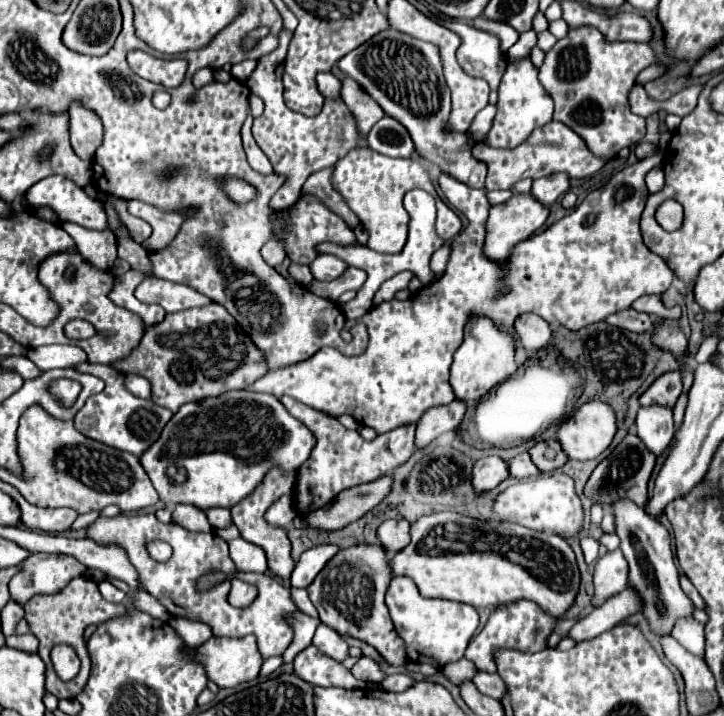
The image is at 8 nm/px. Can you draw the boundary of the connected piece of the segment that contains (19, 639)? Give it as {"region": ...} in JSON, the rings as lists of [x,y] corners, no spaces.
{"region":[[[32,633],[28,635],[14,635],[14,637],[6,637],[6,645],[20,649],[20,651],[28,651],[28,653],[36,653],[38,651],[38,641]]]}

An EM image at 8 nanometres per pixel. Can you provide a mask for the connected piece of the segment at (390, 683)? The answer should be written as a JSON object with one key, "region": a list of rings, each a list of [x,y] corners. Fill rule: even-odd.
{"region":[[[403,673],[387,675],[381,683],[381,687],[386,691],[404,691],[410,685],[414,685],[414,679]]]}

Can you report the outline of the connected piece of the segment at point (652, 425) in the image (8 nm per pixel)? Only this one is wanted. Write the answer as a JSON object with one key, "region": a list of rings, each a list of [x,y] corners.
{"region":[[[660,405],[642,407],[636,419],[636,433],[646,445],[646,449],[650,449],[650,453],[660,457],[668,449],[674,435],[672,409]]]}

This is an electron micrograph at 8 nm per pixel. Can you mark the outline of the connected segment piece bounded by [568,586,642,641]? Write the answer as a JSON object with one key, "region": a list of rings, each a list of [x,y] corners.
{"region":[[[627,586],[621,593],[610,597],[602,606],[576,621],[568,631],[574,641],[594,639],[620,624],[623,620],[642,610],[642,600],[634,589]]]}

